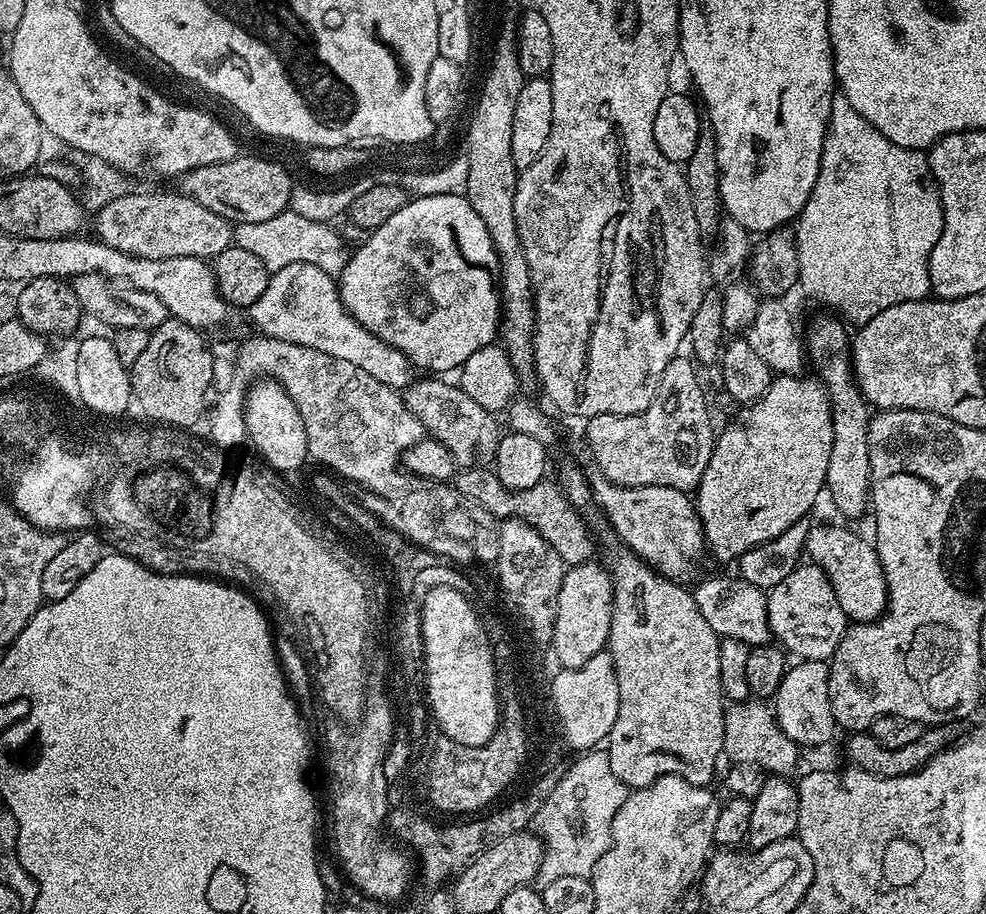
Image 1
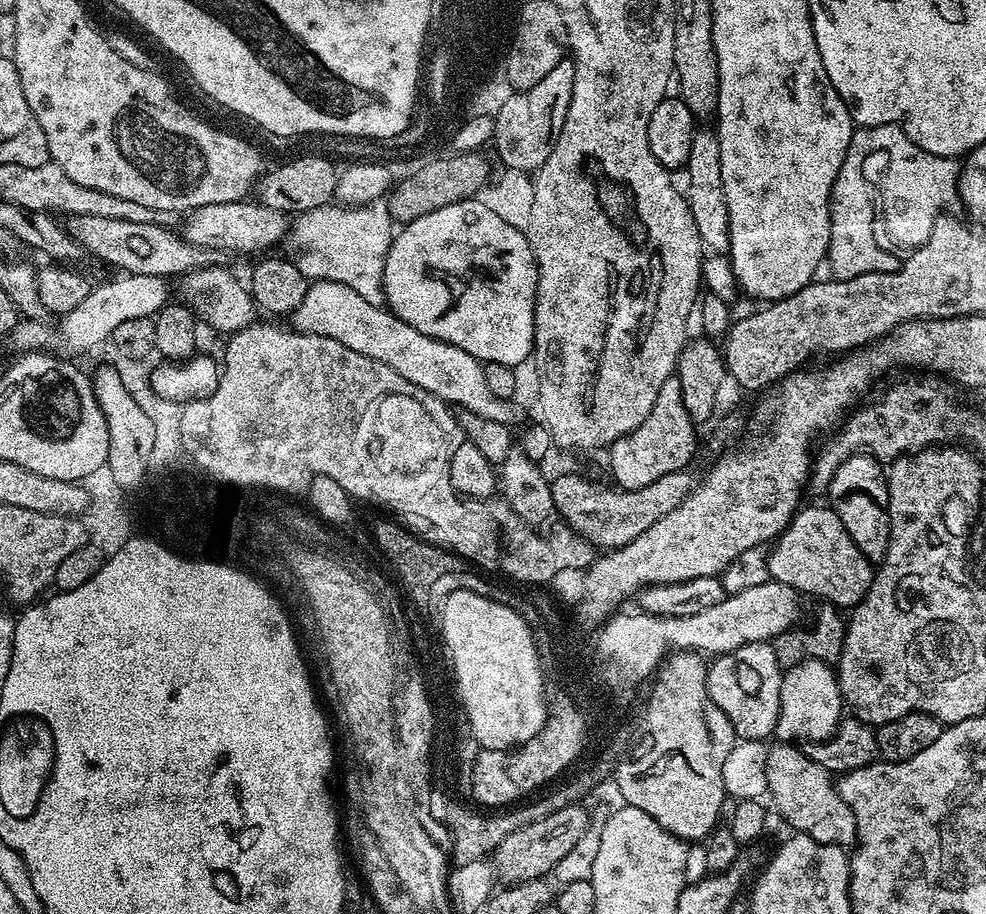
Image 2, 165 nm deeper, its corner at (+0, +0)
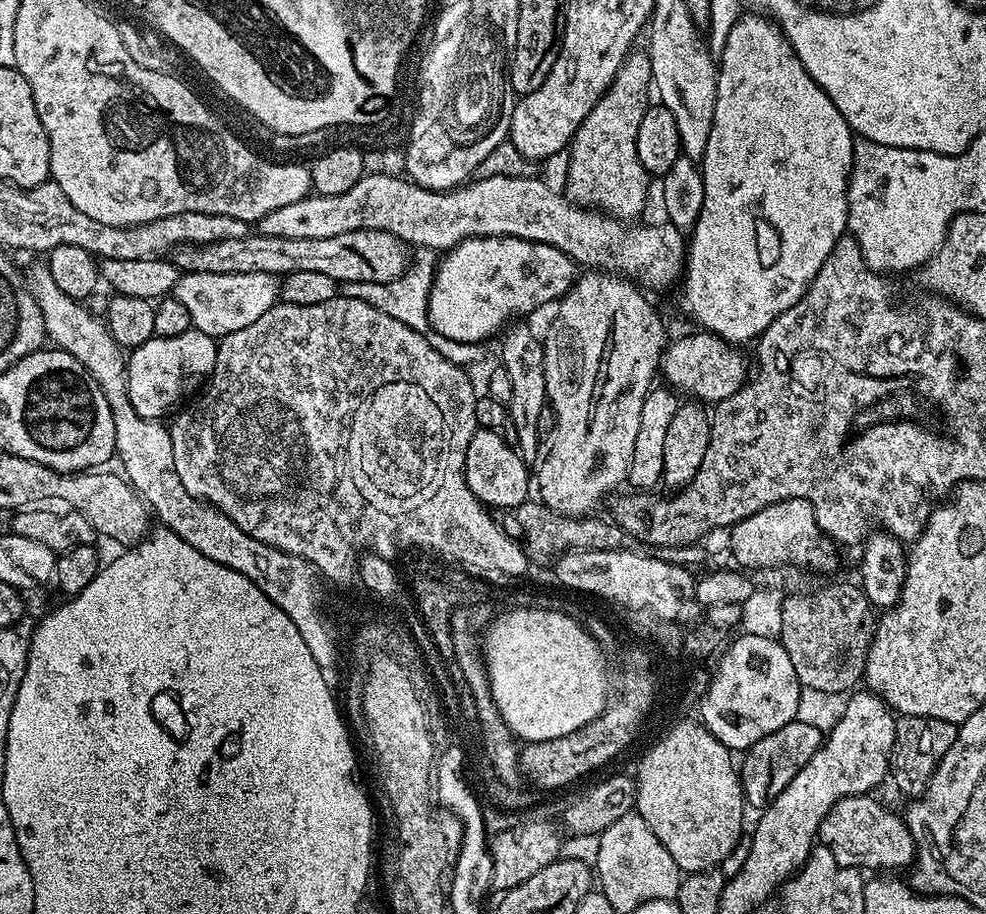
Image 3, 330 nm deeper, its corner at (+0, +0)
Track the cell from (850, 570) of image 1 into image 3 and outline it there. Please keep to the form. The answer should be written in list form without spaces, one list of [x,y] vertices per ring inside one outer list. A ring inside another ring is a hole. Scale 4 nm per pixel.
[[[790,498],[766,506],[752,516],[742,518],[730,529],[732,535],[732,556],[741,569],[776,568],[785,566],[809,570],[817,568],[828,572],[836,564],[837,545],[818,526],[814,506],[802,498]]]

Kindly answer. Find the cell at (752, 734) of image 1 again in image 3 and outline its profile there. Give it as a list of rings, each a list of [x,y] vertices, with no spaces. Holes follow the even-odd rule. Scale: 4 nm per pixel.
[[[865,794],[863,796],[847,796],[842,798],[832,807],[830,814],[820,824],[818,840],[823,847],[834,854],[834,858],[843,868],[904,868],[916,859],[916,843],[910,834],[908,824],[899,811],[891,812],[884,804],[875,800],[875,795]]]

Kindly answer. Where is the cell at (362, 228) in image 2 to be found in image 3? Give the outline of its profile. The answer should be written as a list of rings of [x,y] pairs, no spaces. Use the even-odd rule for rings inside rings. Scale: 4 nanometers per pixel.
[[[420,260],[416,264],[416,272],[412,271],[405,271],[400,279],[385,284],[375,284],[374,282],[346,284],[343,285],[342,292],[343,295],[350,298],[370,302],[370,306],[382,310],[382,314],[390,314],[390,318],[398,318],[398,322],[406,322],[406,326],[410,326],[410,330],[418,330],[418,334],[422,334],[427,338],[430,346],[434,346],[434,350],[438,350],[438,354],[442,354],[442,358],[461,366],[469,366],[468,364],[474,363],[480,356],[480,350],[482,350],[480,344],[454,342],[450,338],[438,334],[438,330],[432,328],[432,323],[428,317],[428,291],[432,288],[433,261]]]

